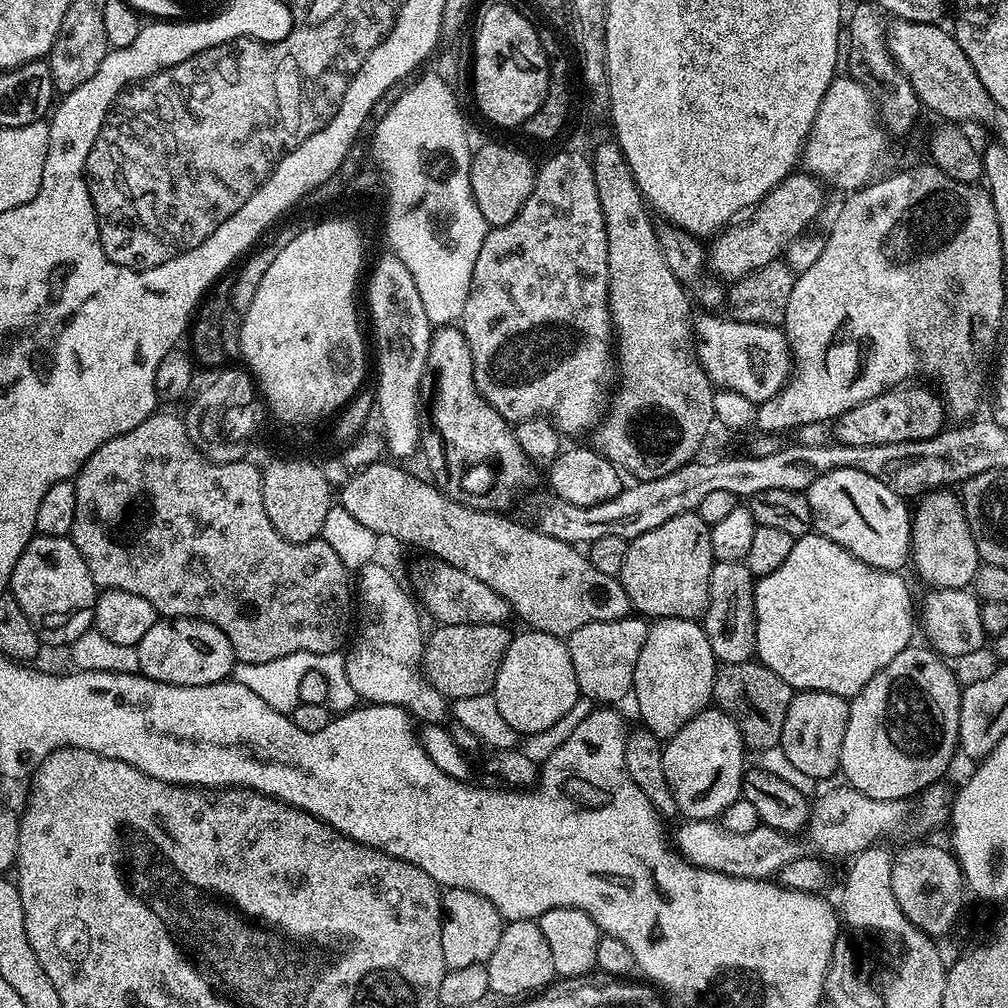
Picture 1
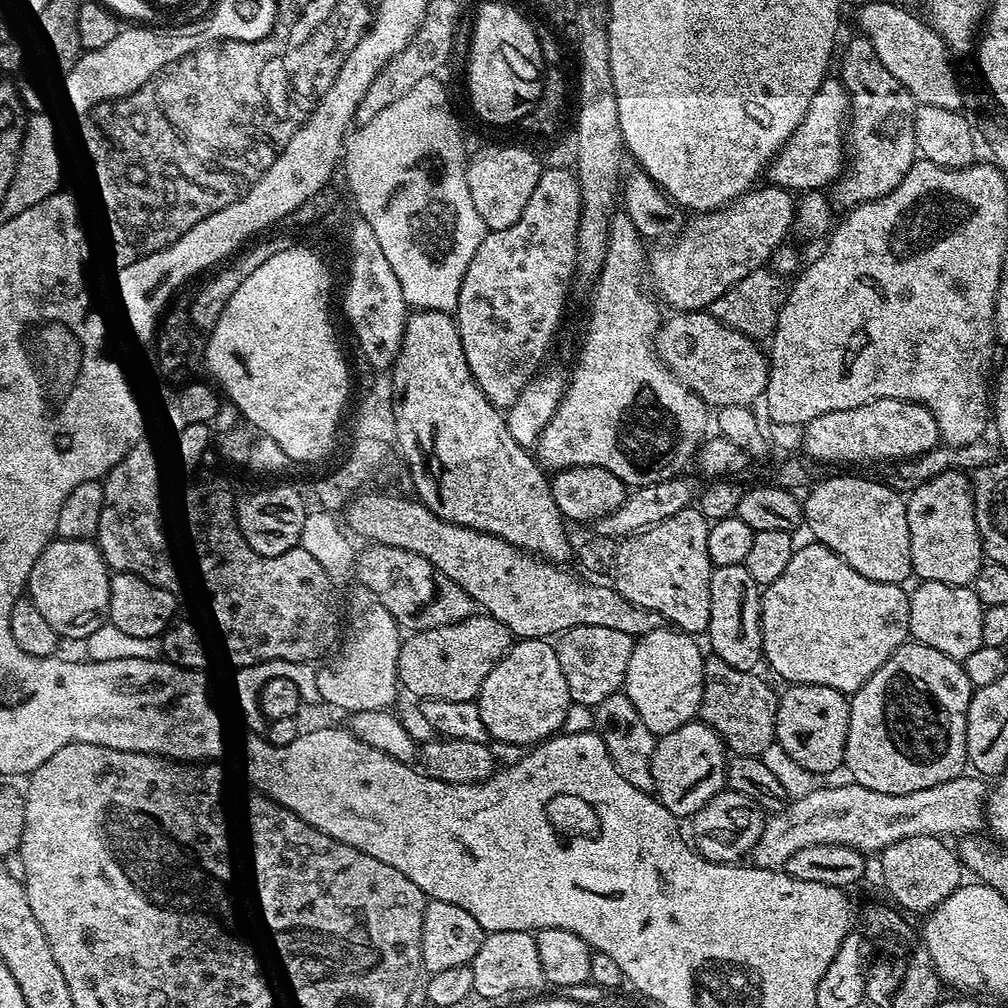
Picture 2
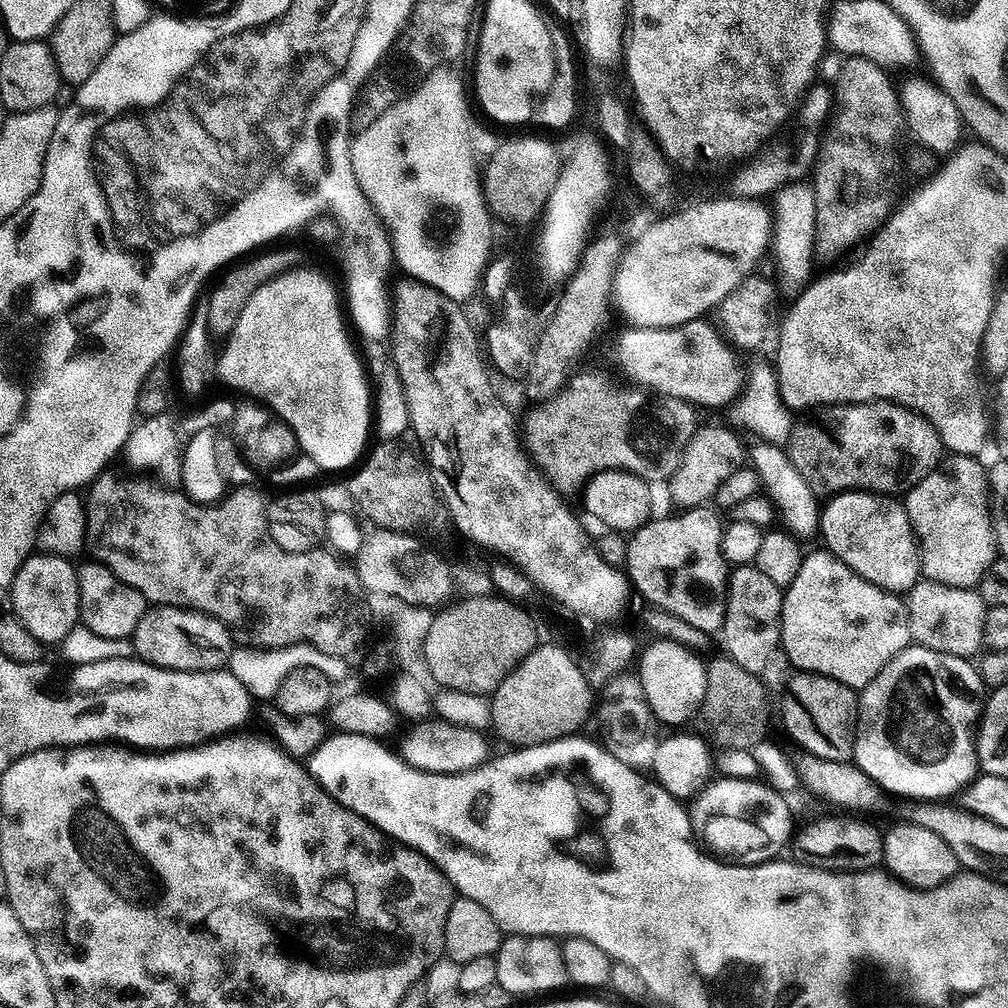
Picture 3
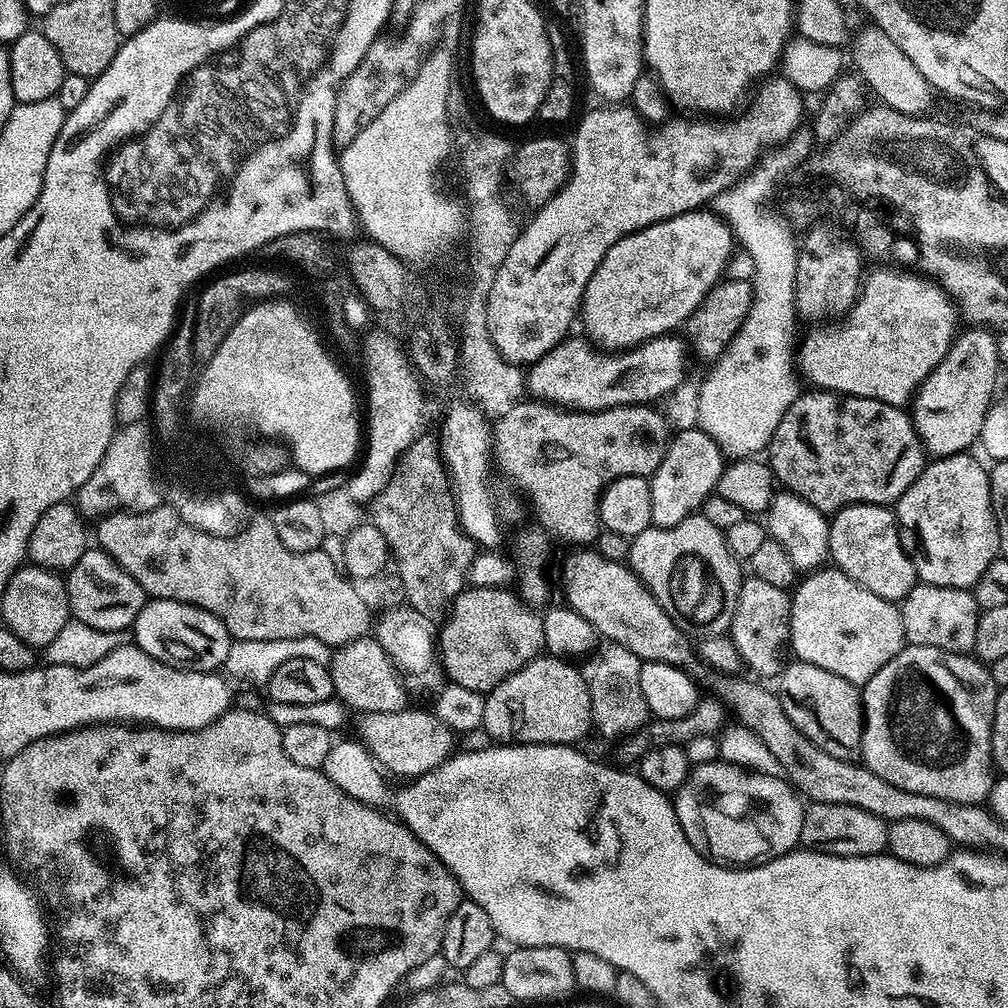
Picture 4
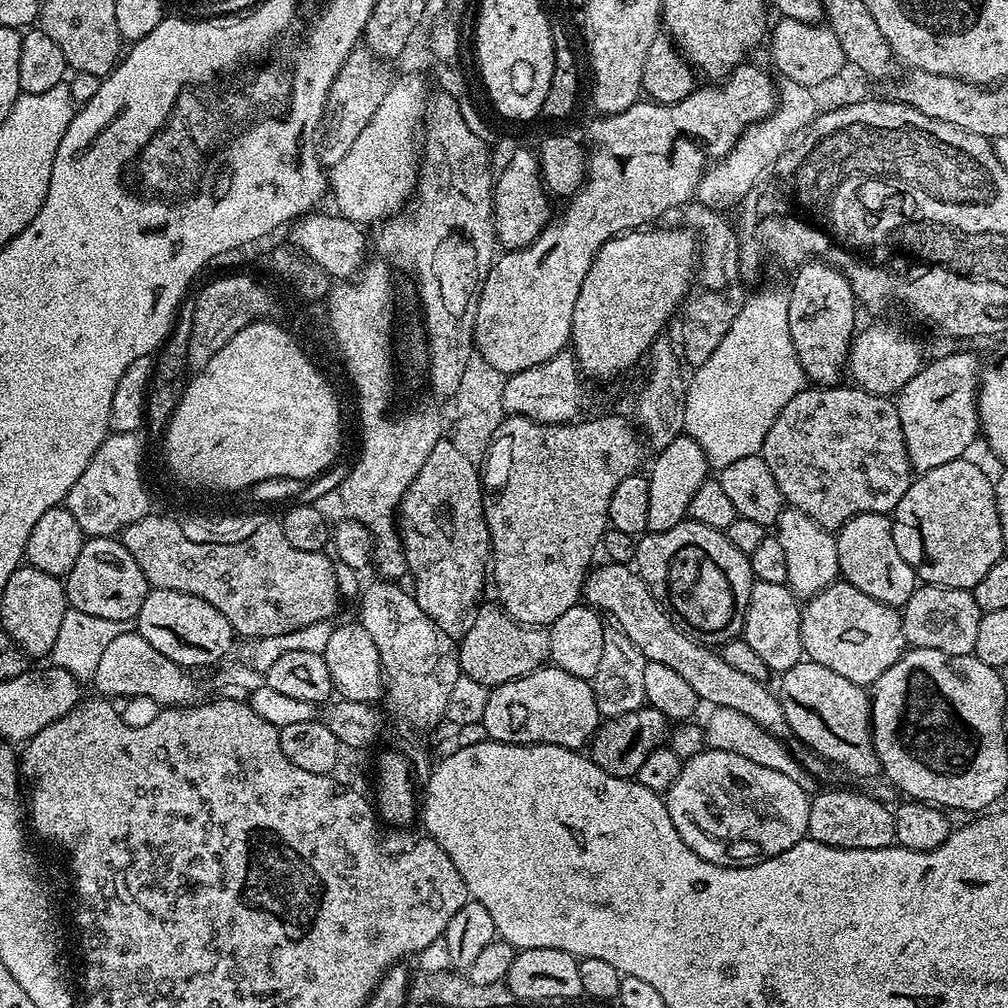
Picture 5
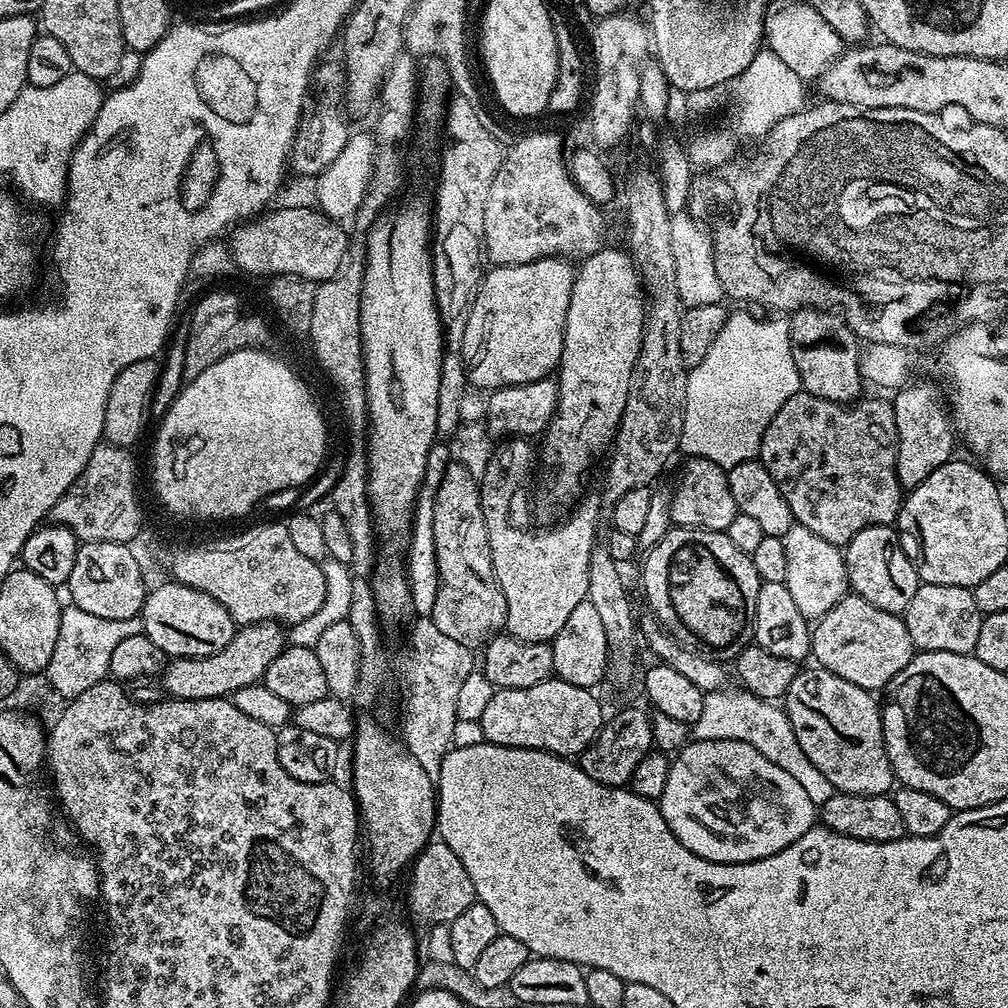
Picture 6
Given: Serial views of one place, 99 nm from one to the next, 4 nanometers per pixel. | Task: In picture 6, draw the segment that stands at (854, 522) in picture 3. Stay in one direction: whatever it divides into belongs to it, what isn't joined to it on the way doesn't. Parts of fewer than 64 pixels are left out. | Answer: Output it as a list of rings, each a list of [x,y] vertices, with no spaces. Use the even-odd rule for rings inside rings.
[[[875,524],[866,530],[858,530],[858,534],[843,545],[842,551],[849,589],[878,610],[903,614],[906,606],[910,606],[910,598],[914,598],[914,590],[920,588],[922,581],[916,572],[913,557],[904,553],[900,545],[901,533],[896,533],[896,530],[887,524]]]

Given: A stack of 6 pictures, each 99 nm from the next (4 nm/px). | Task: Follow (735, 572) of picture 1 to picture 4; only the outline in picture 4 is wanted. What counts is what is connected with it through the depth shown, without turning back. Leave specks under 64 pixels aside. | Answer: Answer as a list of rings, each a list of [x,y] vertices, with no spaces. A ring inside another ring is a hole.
[[[753,575],[741,579],[730,635],[738,650],[743,667],[749,668],[753,672],[749,672],[753,677],[779,677],[782,671],[780,651],[789,643],[788,618],[791,613],[792,601],[785,589],[770,586],[766,582],[762,582],[762,578]]]

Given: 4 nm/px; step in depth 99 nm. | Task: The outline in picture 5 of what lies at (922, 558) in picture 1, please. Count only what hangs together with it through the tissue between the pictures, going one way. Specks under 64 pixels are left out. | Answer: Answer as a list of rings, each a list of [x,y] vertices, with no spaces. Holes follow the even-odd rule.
[[[968,458],[919,473],[902,494],[894,520],[897,525],[916,523],[920,531],[924,564],[917,563],[915,569],[925,584],[971,590],[1006,552],[993,481]]]

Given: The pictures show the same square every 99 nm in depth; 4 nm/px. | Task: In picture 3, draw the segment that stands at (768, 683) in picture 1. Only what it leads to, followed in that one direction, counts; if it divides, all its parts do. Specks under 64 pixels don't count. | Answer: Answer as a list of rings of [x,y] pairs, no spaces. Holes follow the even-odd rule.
[[[727,658],[716,660],[713,664],[709,663],[707,670],[706,694],[702,698],[700,711],[694,720],[694,724],[700,727],[697,728],[699,735],[720,748],[751,749],[761,739],[760,731],[764,728],[764,688],[760,685],[761,677],[757,673],[742,670],[738,662]]]

